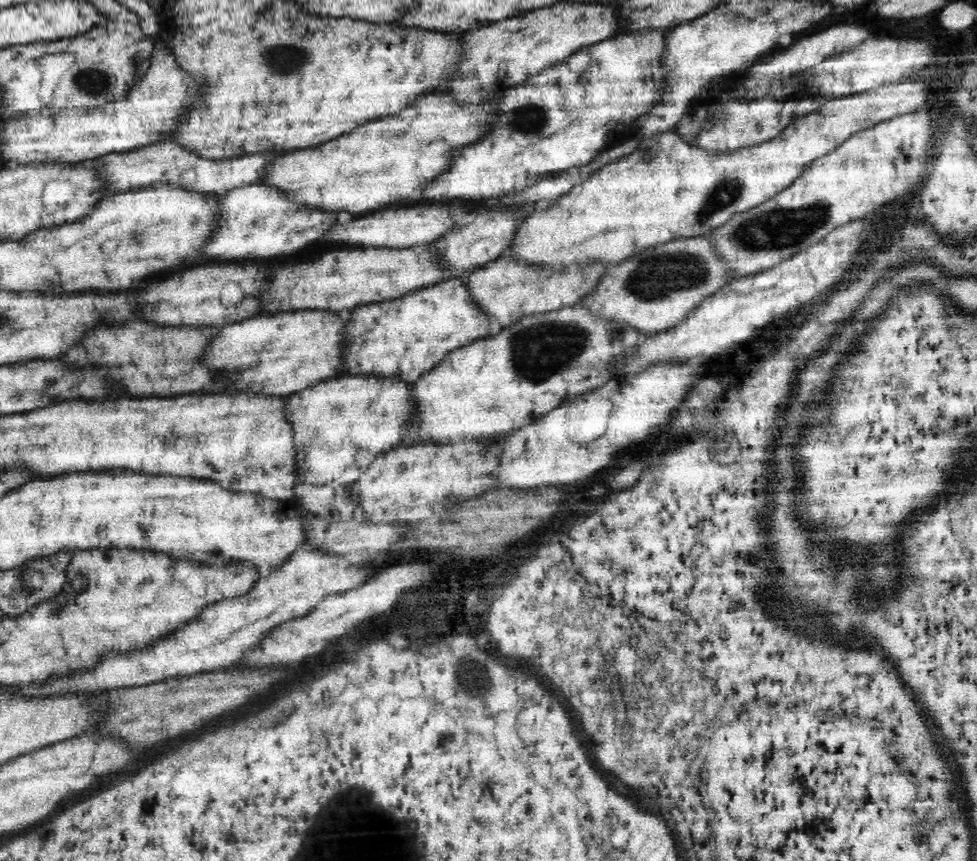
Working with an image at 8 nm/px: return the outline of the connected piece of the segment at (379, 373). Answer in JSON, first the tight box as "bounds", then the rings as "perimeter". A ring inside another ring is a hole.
{"bounds":[339,276,492,383],"perimeter":[[[452,276],[440,280],[438,284],[424,286],[414,293],[382,303],[358,306],[350,311],[350,320],[348,320],[350,324],[348,330],[344,330],[346,334],[344,337],[348,342],[344,342],[343,348],[346,352],[342,352],[342,356],[346,358],[342,358],[339,374],[348,374],[348,372],[350,375],[374,374],[376,377],[388,376],[414,383],[418,382],[422,374],[430,372],[442,362],[452,350],[492,336],[490,319],[471,298],[465,279]]]}

